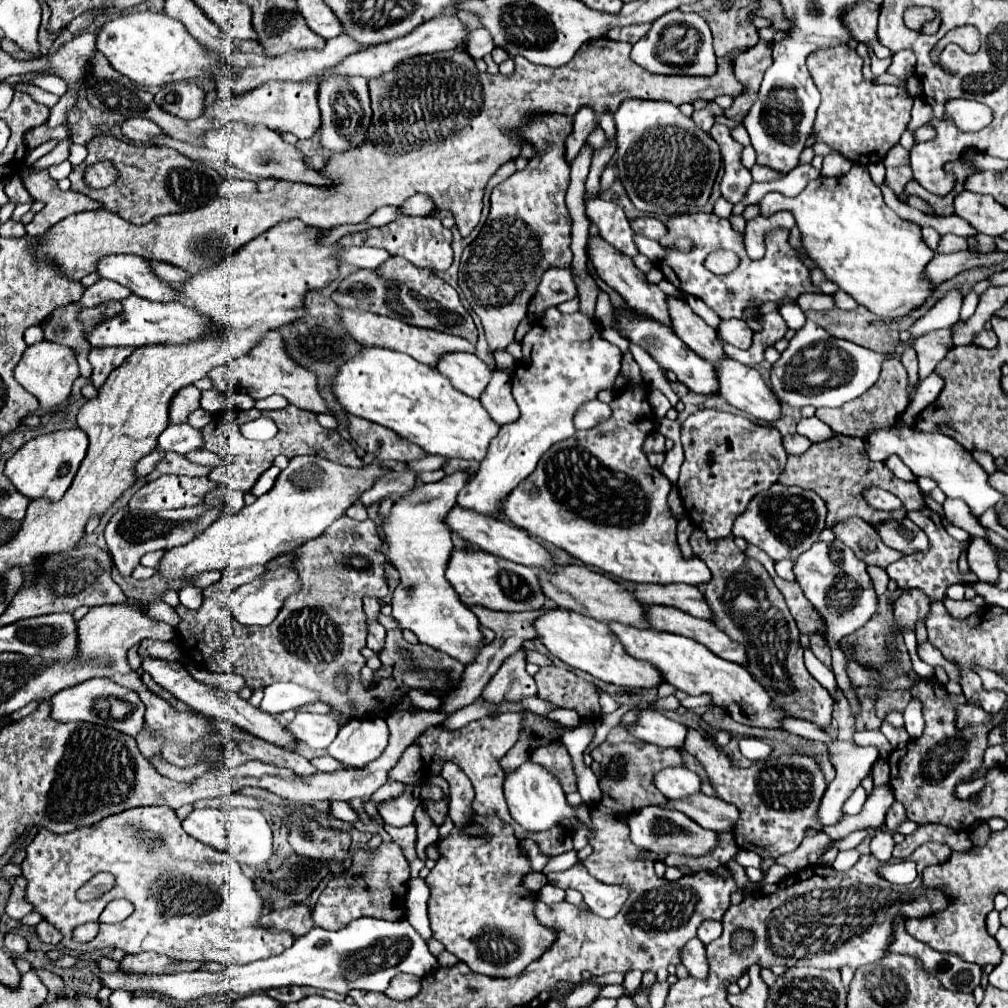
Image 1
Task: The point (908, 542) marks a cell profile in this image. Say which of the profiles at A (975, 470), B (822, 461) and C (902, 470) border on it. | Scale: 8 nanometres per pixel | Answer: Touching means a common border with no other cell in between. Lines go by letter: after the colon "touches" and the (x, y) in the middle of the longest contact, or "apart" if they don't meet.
A: apart
B: touches (889, 520)
C: apart

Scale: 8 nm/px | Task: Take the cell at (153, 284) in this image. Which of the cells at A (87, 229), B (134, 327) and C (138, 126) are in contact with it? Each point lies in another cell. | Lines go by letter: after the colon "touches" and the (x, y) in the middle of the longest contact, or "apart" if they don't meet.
A: touches (117, 253)
B: touches (153, 300)
C: apart

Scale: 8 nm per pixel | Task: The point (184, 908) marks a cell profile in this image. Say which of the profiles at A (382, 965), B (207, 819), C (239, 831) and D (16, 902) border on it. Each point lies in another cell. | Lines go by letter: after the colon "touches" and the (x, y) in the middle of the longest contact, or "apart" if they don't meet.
A: touches (262, 958)
B: touches (193, 836)
C: touches (233, 857)
D: touches (25, 892)

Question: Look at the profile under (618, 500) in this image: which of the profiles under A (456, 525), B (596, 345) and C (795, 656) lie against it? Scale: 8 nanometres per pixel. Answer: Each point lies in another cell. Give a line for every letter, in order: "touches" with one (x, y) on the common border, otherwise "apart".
A: touches (523, 530)
B: touches (532, 471)
C: touches (707, 567)

